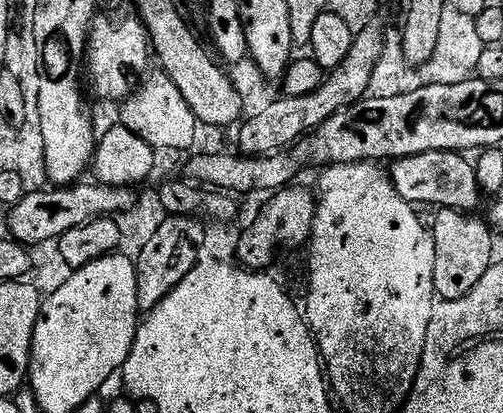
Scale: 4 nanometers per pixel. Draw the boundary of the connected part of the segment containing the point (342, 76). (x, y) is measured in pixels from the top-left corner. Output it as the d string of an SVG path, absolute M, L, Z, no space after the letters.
M377 24L369 25L365 31L354 37L353 47L347 60L343 60L341 67L328 75L327 81L319 90L298 98L274 97L258 109L259 112L254 118L246 117L239 126L241 135L237 138L238 147L236 146L236 149L242 155L251 158L288 151L292 142L299 141L304 134L310 133L309 135L312 135L331 116L335 116L340 110L345 110L348 106L354 106L355 103L362 101L368 92L373 69L380 60L386 44L386 35L381 35L381 30L377 26Z

